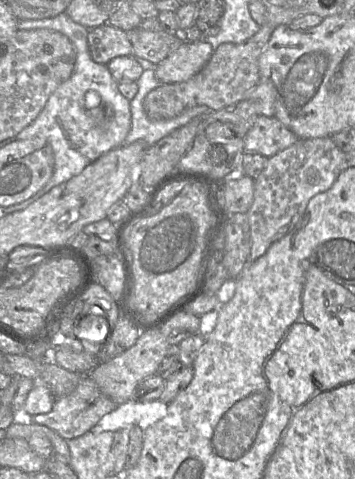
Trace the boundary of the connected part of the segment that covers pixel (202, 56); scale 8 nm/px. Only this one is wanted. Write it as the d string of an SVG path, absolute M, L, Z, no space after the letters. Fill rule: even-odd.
M185 41L155 65L155 76L162 84L188 81L208 63L213 52L212 46L205 41Z

